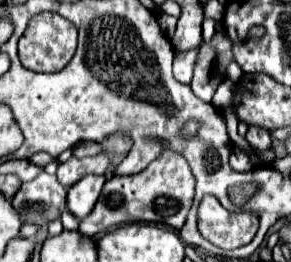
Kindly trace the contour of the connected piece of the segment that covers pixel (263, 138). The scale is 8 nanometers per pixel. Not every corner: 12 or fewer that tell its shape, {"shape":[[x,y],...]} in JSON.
{"shape":[[249,126],[247,142],[257,150],[271,146],[267,128]]}

